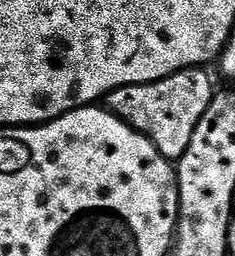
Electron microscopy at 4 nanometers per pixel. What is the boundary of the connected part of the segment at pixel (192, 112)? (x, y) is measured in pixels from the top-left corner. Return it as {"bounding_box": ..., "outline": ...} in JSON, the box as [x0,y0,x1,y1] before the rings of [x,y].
{"bounding_box":[106,67,214,161],"outline":[[[189,67],[187,71],[179,71],[153,83],[119,87],[106,96],[107,110],[146,136],[162,157],[178,161],[186,149],[190,149],[190,141],[194,138],[194,129],[198,129],[198,121],[202,121],[202,113],[210,109],[214,86],[206,72],[198,67]]]}

